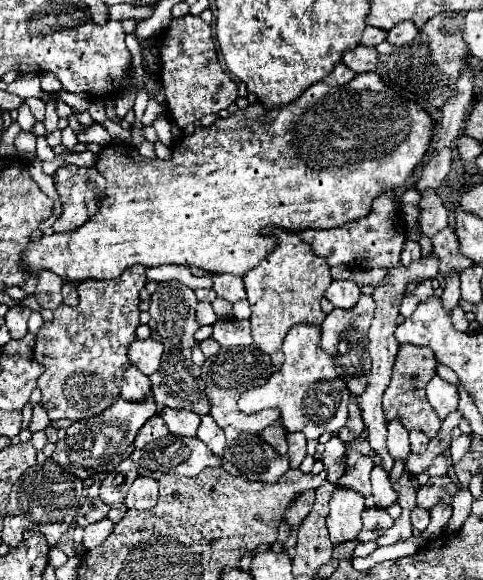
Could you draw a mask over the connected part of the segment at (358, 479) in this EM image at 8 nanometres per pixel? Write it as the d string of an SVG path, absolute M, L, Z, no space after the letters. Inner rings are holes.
M370 456L360 458L354 466L350 466L344 476L338 480L340 488L350 488L358 490L360 494L368 496L370 494L370 470L374 468L374 462Z

